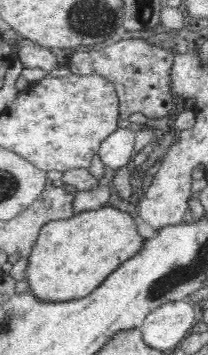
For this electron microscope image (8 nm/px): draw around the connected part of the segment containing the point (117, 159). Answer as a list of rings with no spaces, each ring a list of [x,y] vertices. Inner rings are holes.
[[[119,127],[99,144],[98,155],[105,167],[119,170],[131,162],[136,150],[134,147],[134,133],[127,127]]]

